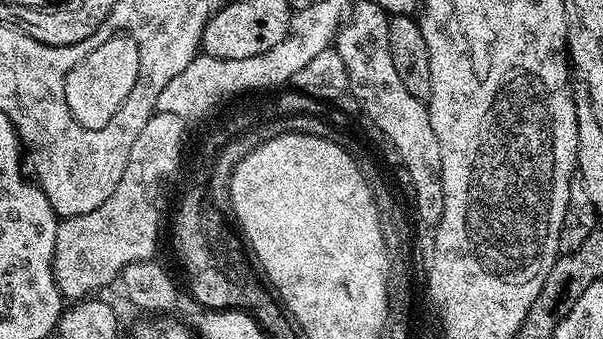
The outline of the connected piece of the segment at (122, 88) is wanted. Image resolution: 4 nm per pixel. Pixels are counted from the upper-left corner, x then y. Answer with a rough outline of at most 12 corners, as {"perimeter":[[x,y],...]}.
{"perimeter":[[126,33],[66,76],[66,105],[100,129],[134,95],[140,55]]}

